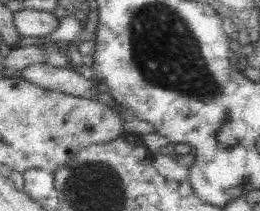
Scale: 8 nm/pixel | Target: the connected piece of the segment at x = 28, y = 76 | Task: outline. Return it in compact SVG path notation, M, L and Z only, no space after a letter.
M46 62L20 69L20 78L45 89L65 92L77 97L97 97L96 82L86 79L68 67L54 67Z

